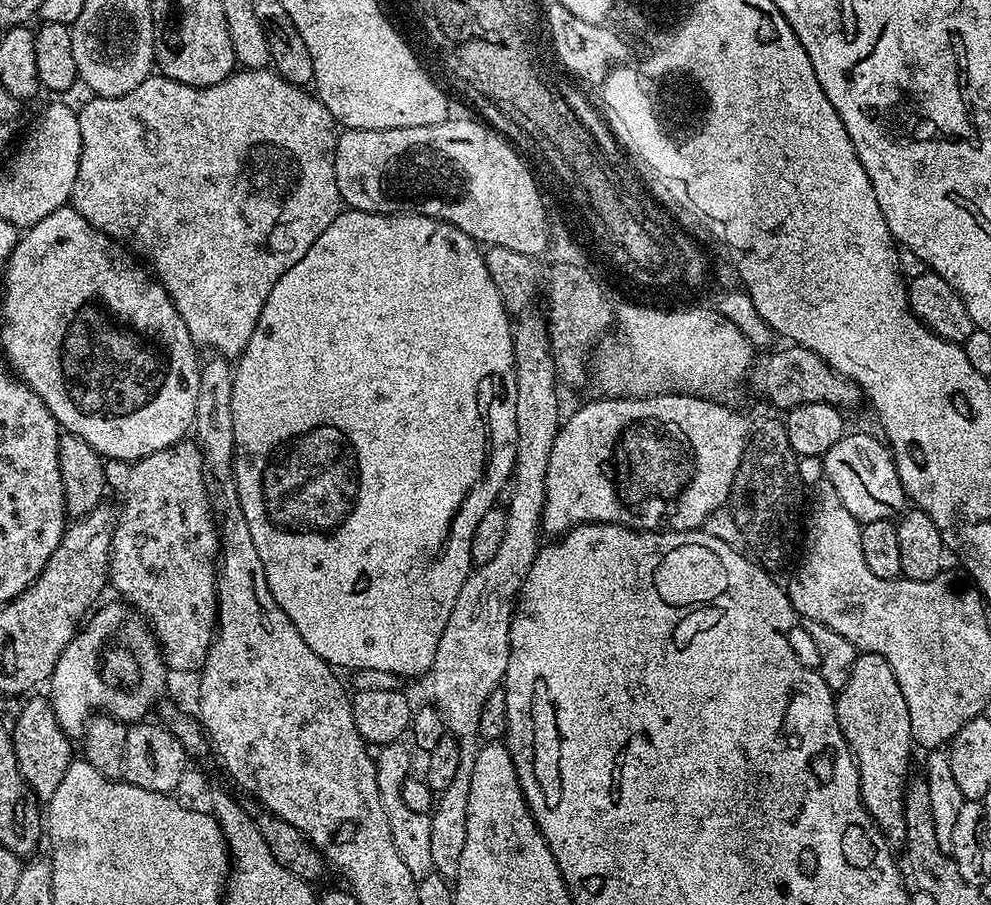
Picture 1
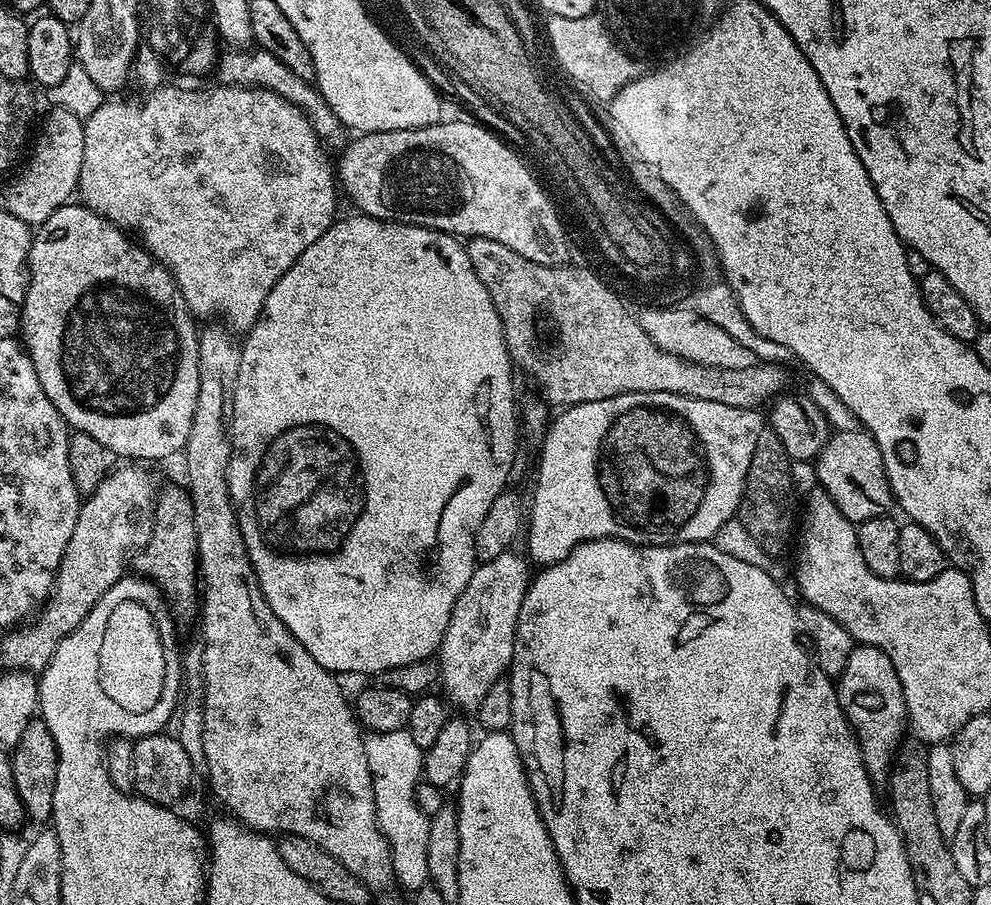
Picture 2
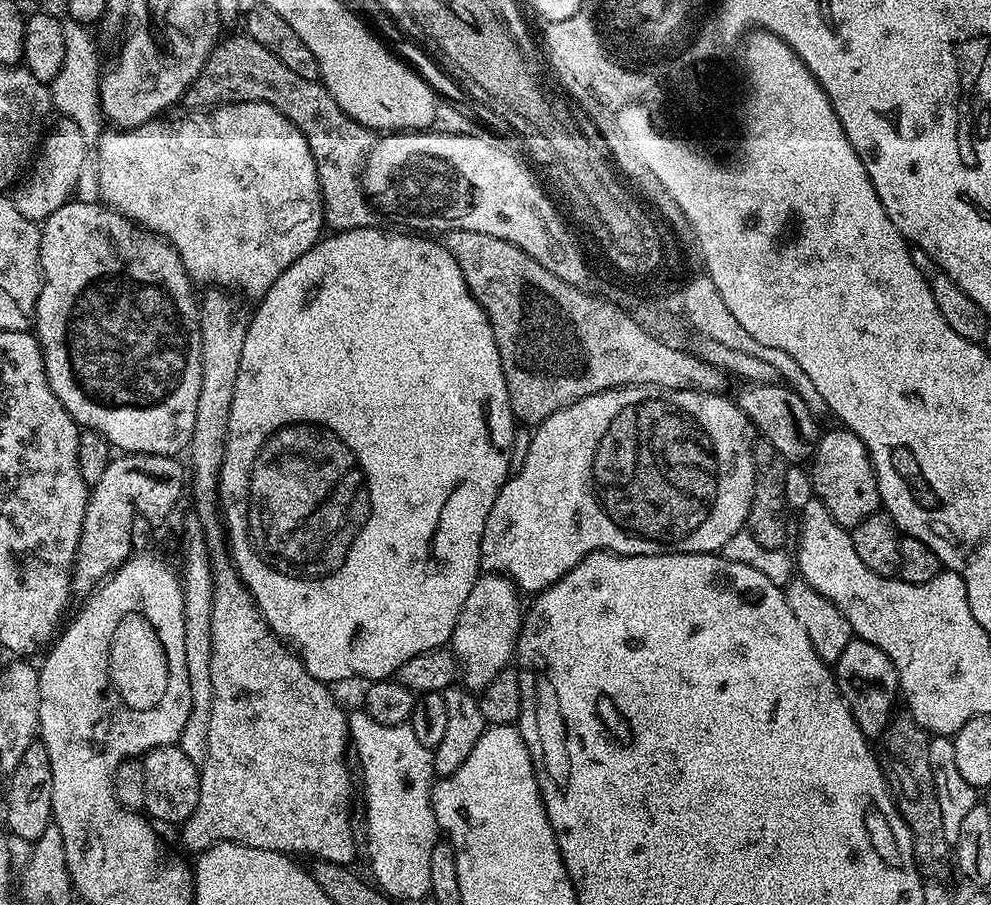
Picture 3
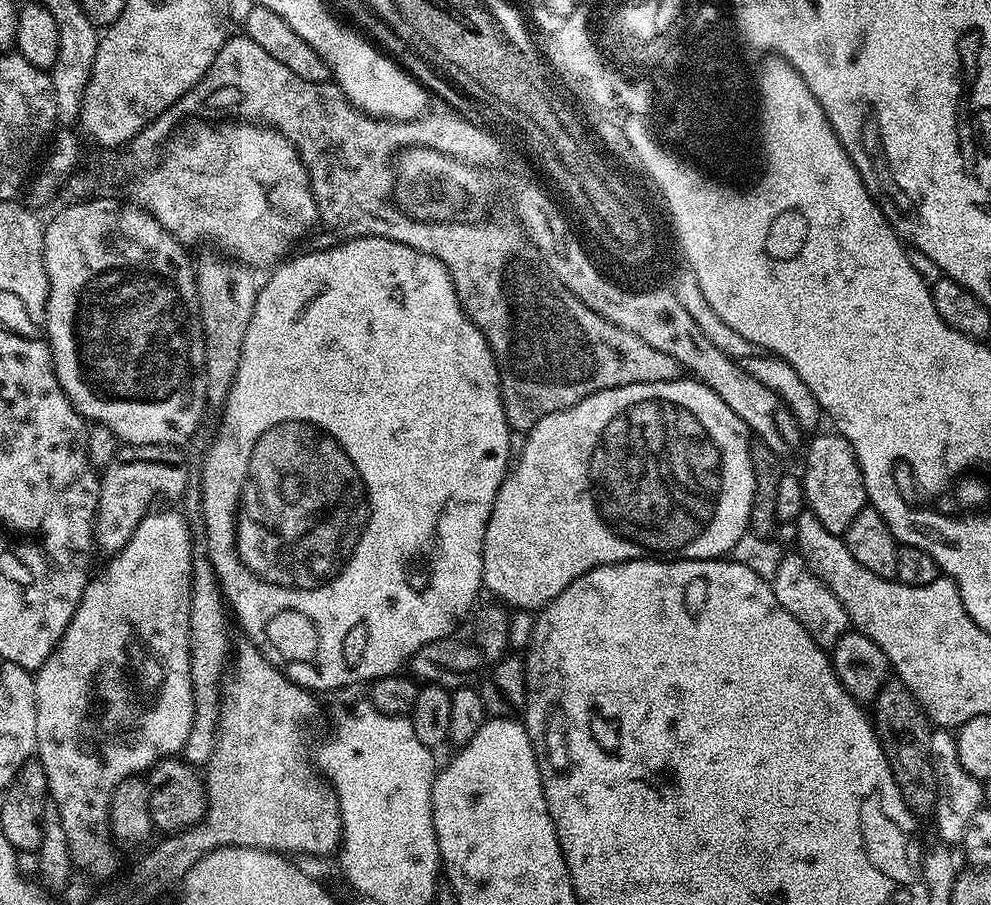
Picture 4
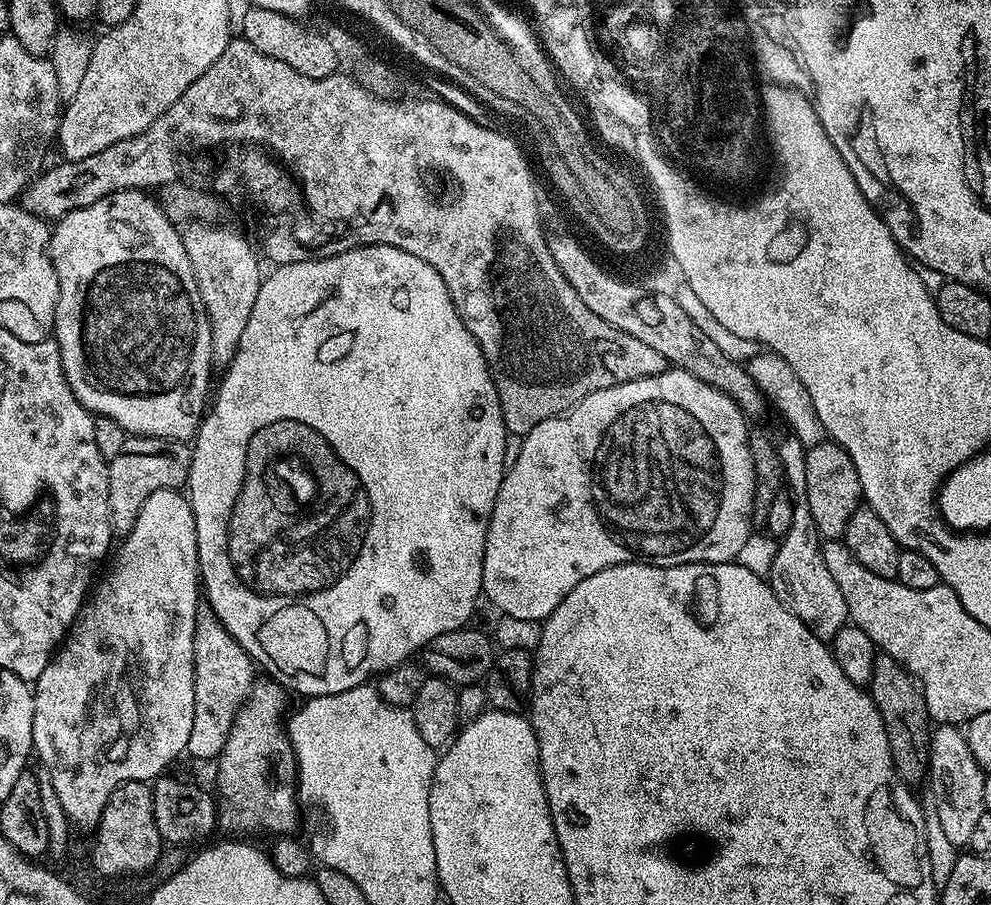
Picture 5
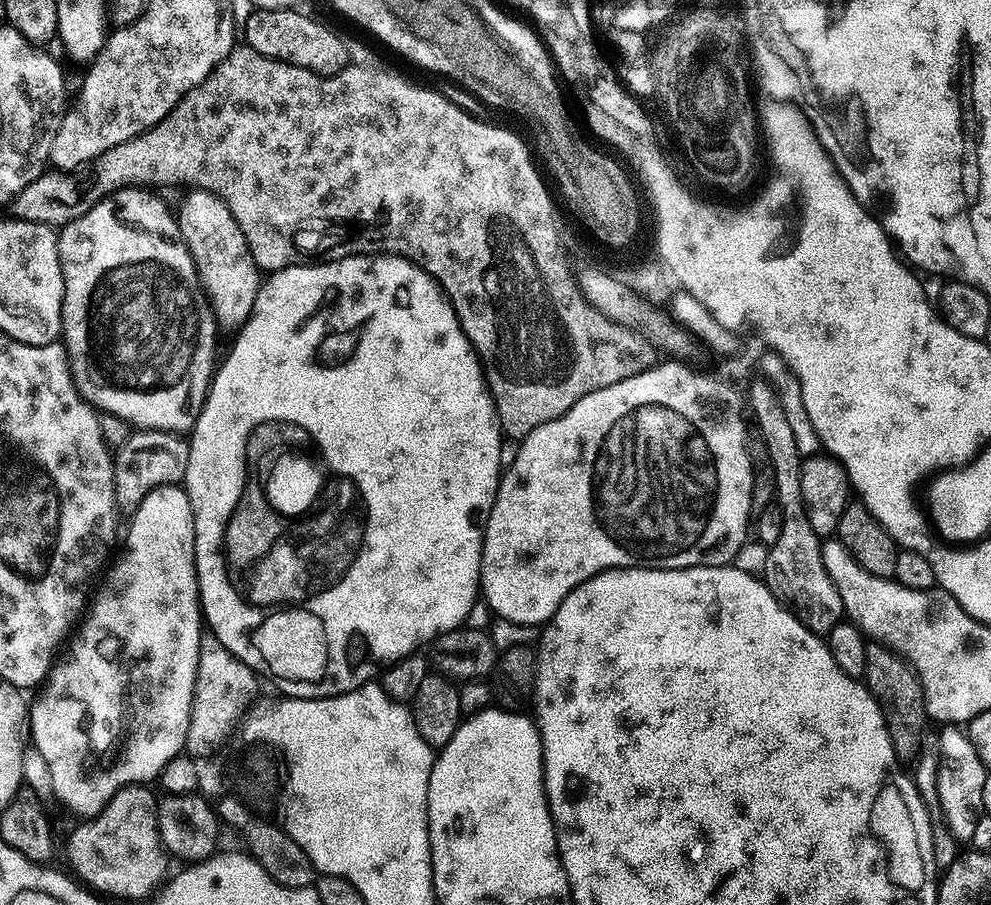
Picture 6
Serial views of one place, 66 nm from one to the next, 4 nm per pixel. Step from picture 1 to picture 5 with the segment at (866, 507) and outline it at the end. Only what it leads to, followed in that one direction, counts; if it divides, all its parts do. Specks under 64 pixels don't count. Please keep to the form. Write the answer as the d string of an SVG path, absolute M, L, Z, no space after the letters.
M821 442L804 453L806 478L802 481L802 495L806 498L810 518L817 532L828 542L841 539L846 530L846 522L856 508L861 507L862 493L856 468L850 458L837 444Z

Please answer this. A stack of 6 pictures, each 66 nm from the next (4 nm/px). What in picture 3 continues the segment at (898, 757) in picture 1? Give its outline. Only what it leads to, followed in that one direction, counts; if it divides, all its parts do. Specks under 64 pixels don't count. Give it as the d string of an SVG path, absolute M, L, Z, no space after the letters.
M853 638L846 646L846 650L842 650L842 658L838 658L838 662L834 665L834 675L838 690L844 701L848 703L848 709L854 714L854 722L858 722L862 734L869 738L883 737L886 726L892 721L894 715L892 707L895 706L896 700L898 704L900 692L900 679L894 662L890 662L890 658L882 650L878 650L878 646L859 638Z

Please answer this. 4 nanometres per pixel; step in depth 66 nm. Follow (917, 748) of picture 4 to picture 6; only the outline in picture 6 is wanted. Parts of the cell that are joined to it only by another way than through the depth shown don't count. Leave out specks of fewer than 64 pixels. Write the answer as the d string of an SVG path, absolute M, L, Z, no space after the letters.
M868 642L862 679L882 710L882 718L888 727L892 745L896 748L896 755L901 758L911 757L921 743L920 730L926 721L924 687L916 677L915 670L899 652L893 652L888 645Z

